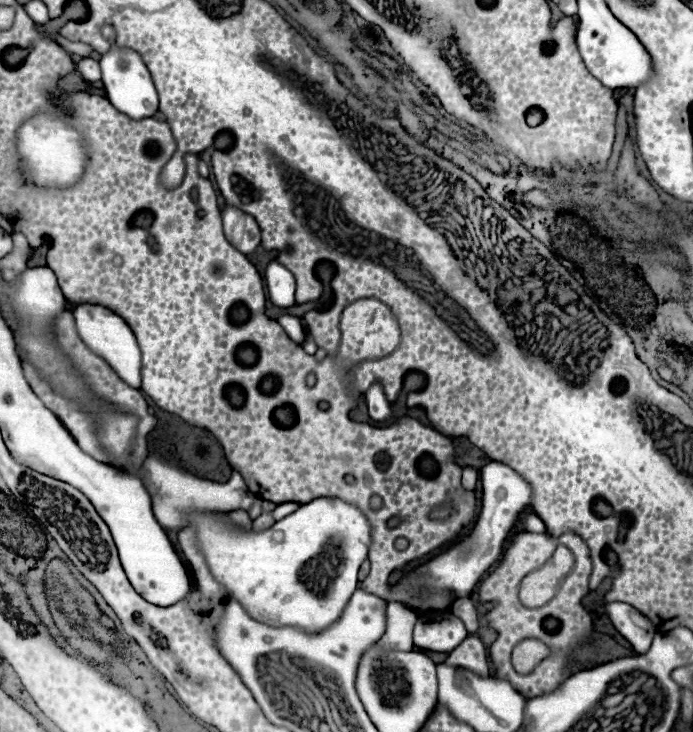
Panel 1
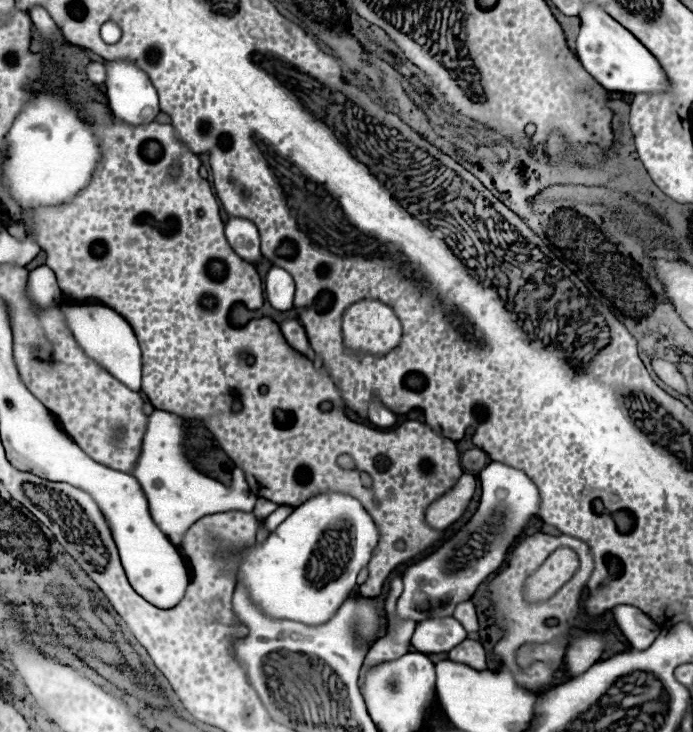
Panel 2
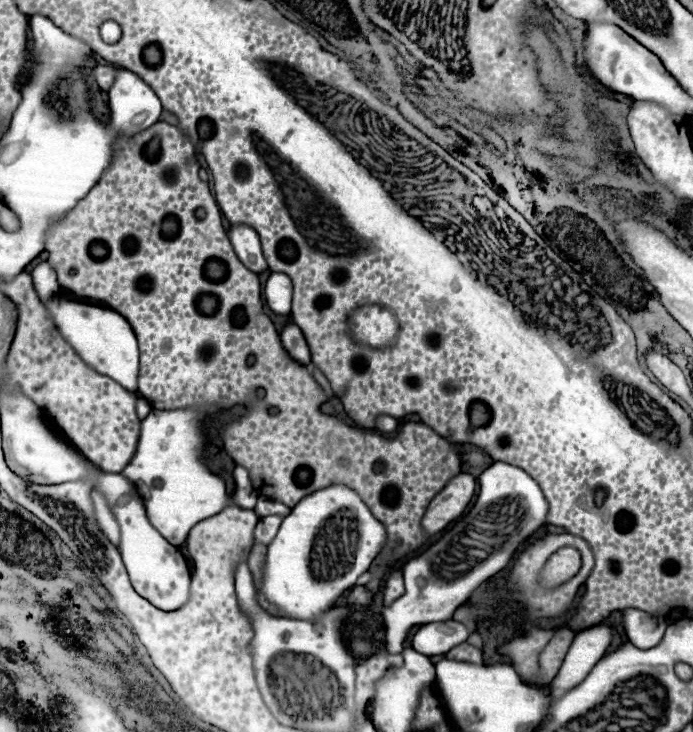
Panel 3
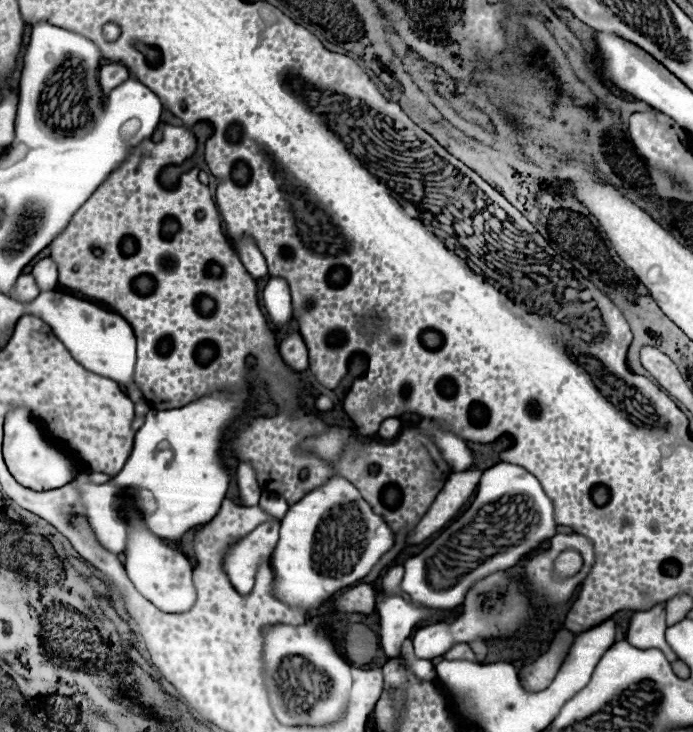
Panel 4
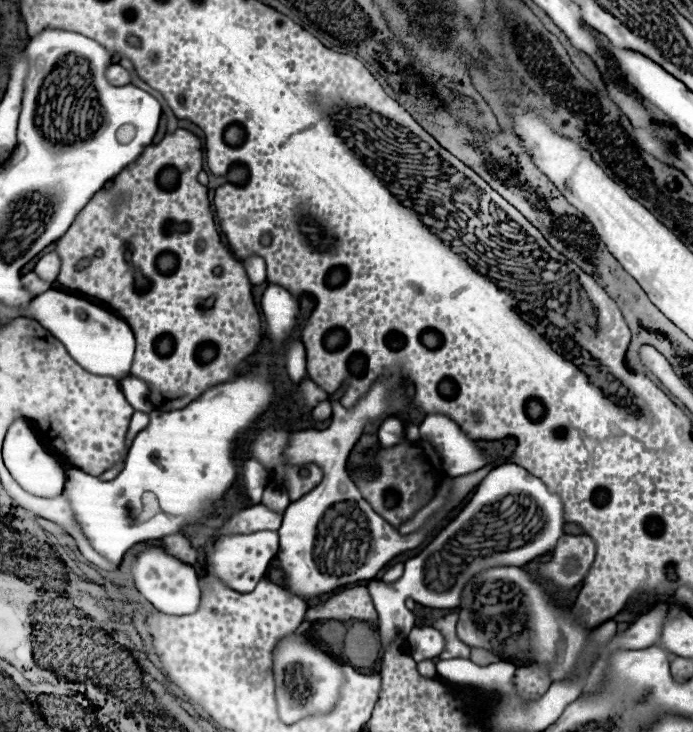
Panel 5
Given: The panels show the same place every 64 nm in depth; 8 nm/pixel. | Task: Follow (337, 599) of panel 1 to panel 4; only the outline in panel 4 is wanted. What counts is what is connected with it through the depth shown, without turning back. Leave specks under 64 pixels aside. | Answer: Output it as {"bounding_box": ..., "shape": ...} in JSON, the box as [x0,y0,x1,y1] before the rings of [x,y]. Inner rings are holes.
{"bounding_box":[272,474,396,614],"shape":[[[336,474],[292,504],[282,518],[280,540],[272,554],[274,590],[280,600],[298,604],[310,614],[340,588],[366,578],[394,544],[396,538],[390,526],[372,512],[368,502],[348,480]]]}

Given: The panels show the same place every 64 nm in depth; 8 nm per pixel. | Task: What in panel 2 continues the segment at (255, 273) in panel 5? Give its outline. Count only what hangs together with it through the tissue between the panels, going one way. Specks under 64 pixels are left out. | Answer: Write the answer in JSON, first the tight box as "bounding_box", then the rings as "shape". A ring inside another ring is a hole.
{"bounding_box":[226,218,262,266],"shape":[[[230,218],[226,222],[226,238],[234,252],[246,260],[248,264],[256,266],[262,262],[260,254],[260,238],[256,226],[246,218]]]}

